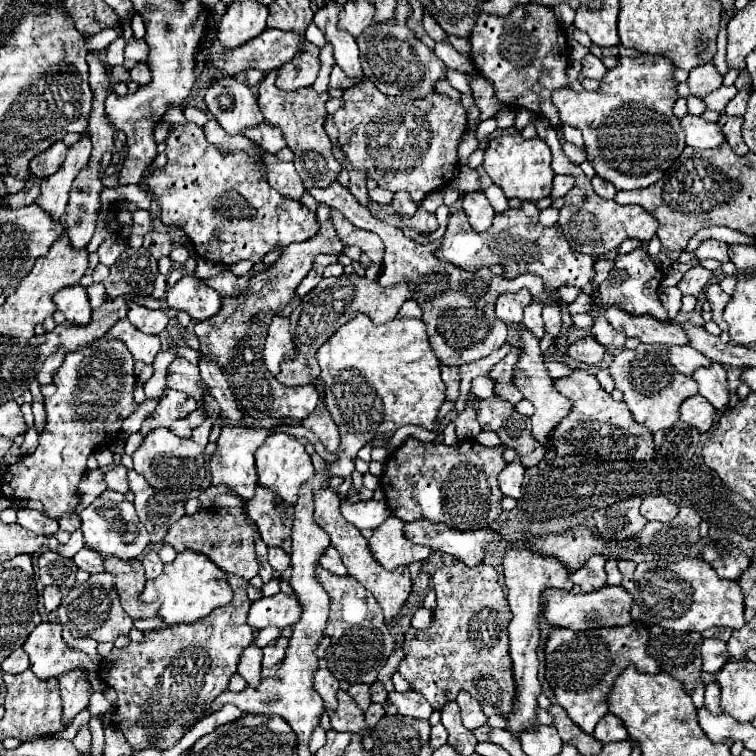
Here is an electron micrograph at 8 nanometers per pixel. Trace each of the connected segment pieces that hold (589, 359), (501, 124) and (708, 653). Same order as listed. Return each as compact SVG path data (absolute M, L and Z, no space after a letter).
M588 337L588 339L580 339L576 343L572 343L572 347L568 347L568 357L574 359L574 361L580 361L588 367L594 367L602 361L606 353L606 347L596 343L596 339Z
M505 107L497 113L495 120L498 128L508 128L514 125L515 111L512 108Z
M704 639L702 657L704 657L704 671L706 673L716 673L728 661L728 647L720 639Z

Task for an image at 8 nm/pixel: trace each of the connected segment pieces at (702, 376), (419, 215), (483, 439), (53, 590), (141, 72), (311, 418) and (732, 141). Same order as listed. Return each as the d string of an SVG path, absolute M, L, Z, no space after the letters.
M714 363L712 367L702 367L692 375L692 379L698 383L698 393L704 395L718 411L726 413L730 409L730 387L722 365Z
M418 209L412 217L403 217L404 222L408 227L416 229L418 233L432 233L438 229L438 221L434 213L428 213L426 209Z
M480 431L476 441L484 447L498 447L500 445L500 437L496 433L490 433L490 431Z
M46 587L44 589L44 607L46 611L54 611L62 601L62 591L58 587Z
M138 63L138 65L130 71L130 79L132 79L134 83L138 83L140 87L142 87L142 85L148 85L148 83L152 81L148 65L146 65L146 63Z
M322 401L320 407L308 415L306 419L302 419L302 427L308 427L310 431L316 433L316 437L324 443L324 447L334 453L336 451L336 445L340 443L340 437L338 437L338 427L334 423L334 419L330 417L330 411L326 409L326 403Z
M722 113L718 123L720 123L732 151L736 151L736 155L746 155L748 147L742 141L742 117L728 117L726 113Z

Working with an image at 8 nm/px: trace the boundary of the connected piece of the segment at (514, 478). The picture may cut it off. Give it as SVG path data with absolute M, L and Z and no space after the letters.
M516 457L516 459L514 459L512 463L508 463L508 465L500 471L500 475L498 475L500 491L502 491L506 497L518 499L518 497L520 497L522 479L524 479L524 467L522 467L520 459Z

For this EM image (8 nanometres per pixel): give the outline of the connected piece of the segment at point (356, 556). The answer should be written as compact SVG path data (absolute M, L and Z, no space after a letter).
M332 487L318 491L314 495L314 503L316 503L316 521L320 523L320 527L326 529L326 533L330 535L330 543L340 551L342 561L348 569L348 575L354 577L356 581L360 581L376 597L378 605L382 607L382 613L384 613L384 621L386 621L386 625L390 625L396 617L400 617L402 607L412 593L412 581L410 581L408 567L398 567L396 571L384 571L384 567L380 567L380 563L376 563L372 559L372 553L368 551L366 539L360 535L360 529L352 527L352 523L348 523L340 515L340 499Z

